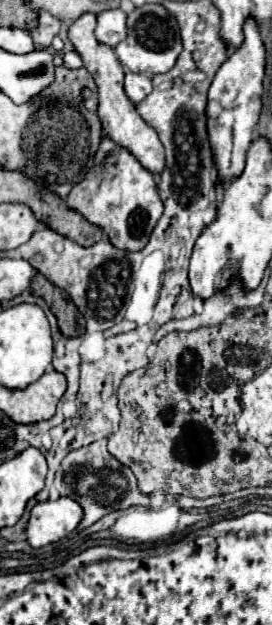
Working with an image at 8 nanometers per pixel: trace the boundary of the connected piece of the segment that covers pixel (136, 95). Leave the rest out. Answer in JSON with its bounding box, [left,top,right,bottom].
[125,72,153,104]

